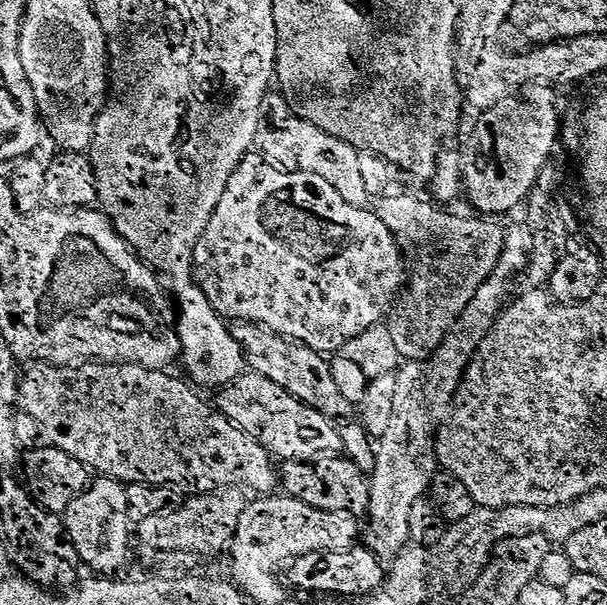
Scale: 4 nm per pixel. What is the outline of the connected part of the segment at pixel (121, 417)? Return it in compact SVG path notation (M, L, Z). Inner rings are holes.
M81 365L75 369L36 369L27 376L24 384L24 401L27 410L29 412L32 410L33 417L48 430L48 435L52 438L49 440L55 446L66 449L66 453L70 453L84 463L88 463L91 465L92 470L101 476L109 475L112 478L109 480L119 481L124 485L129 485L128 483L144 483L140 485L148 489L177 487L178 490L185 491L188 497L243 493L245 496L255 497L257 500L263 501L269 497L279 496L286 483L286 471L278 462L276 456L271 455L253 435L246 433L246 429L239 427L228 416L228 412L223 406L215 407L206 396L199 395L186 380L179 379L180 377L176 373L148 371L144 367L129 367L127 365Z

